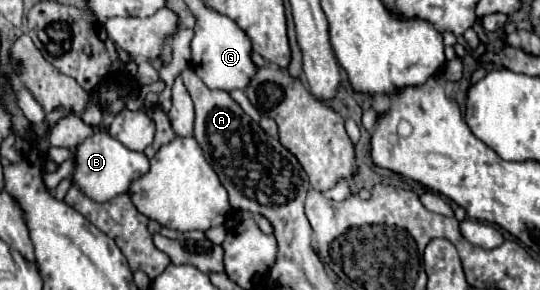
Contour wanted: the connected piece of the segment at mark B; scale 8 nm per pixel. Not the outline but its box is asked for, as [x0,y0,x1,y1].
[73,131,149,201]

